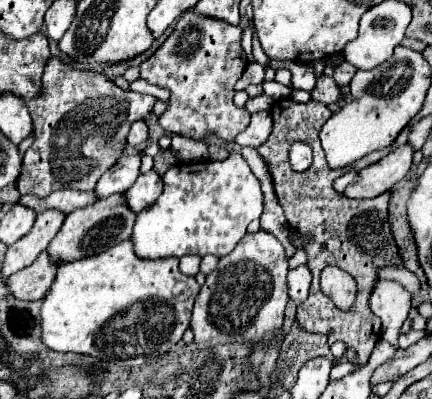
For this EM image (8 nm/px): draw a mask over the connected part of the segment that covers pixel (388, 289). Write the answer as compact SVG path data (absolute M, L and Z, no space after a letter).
M376 280L370 308L382 320L382 338L398 348L398 334L410 312L410 292L406 292L398 282Z

